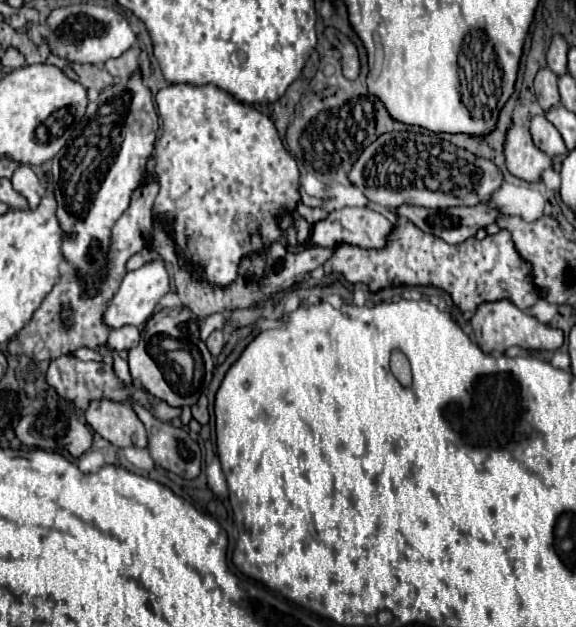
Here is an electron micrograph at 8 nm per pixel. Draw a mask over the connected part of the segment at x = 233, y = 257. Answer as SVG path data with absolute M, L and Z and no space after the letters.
M211 83L169 85L155 95L155 101L163 121L163 133L155 143L159 195L153 211L171 225L177 249L189 257L193 265L201 265L211 283L229 285L237 277L241 257L255 251L267 251L277 239L283 245L287 241L295 245L295 225L281 231L279 221L285 215L285 209L295 209L301 199L299 169L295 159L283 147L273 121Z

